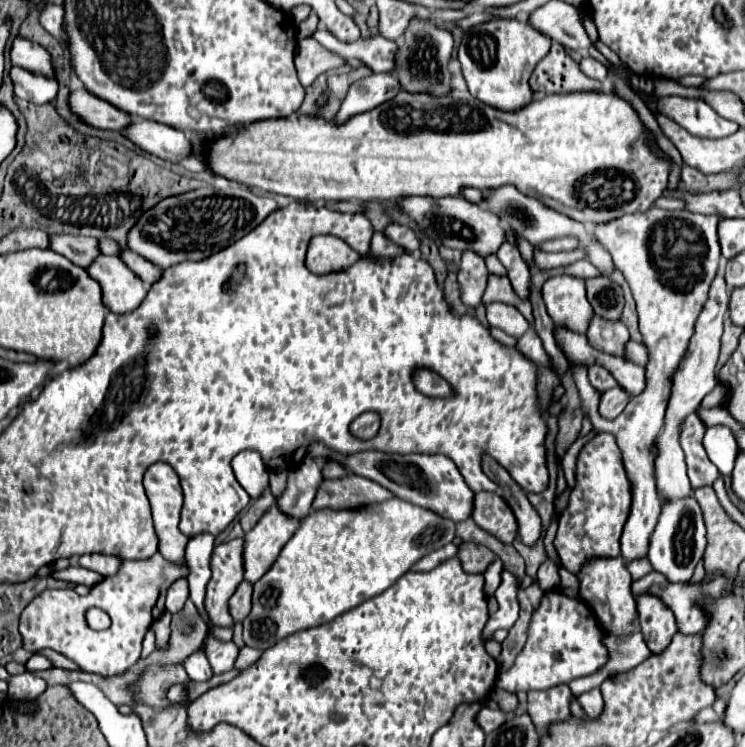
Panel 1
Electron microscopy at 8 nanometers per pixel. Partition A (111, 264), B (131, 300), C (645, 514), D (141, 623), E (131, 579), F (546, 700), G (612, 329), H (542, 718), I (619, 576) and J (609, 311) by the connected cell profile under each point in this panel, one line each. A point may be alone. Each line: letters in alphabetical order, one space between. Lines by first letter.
A B
C
D E
F H
G
I
J

